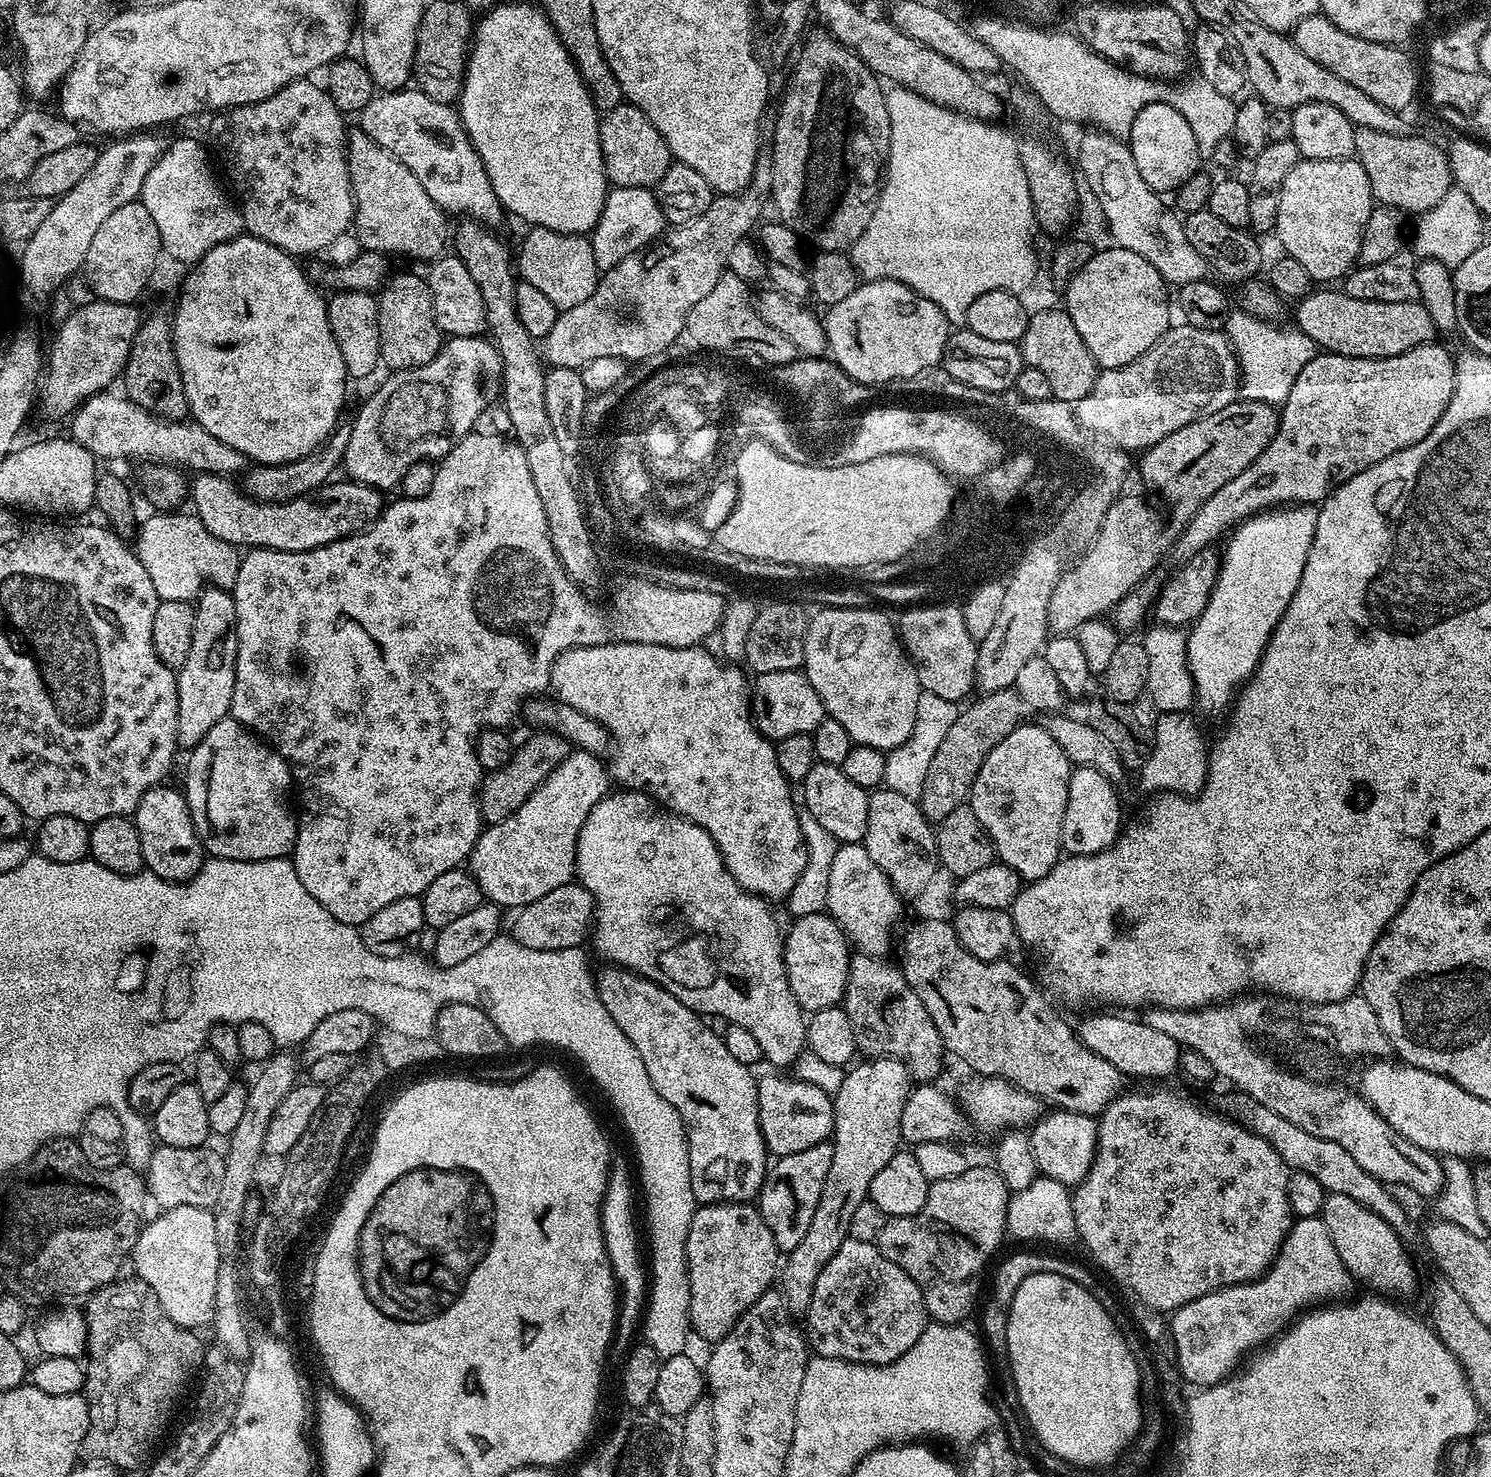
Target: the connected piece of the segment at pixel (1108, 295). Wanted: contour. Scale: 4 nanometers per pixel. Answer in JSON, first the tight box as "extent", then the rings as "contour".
{"extent":[1062,246,1170,369],"contour":[[[1111,246],[1103,251],[1096,250],[1090,260],[1073,273],[1066,285],[1068,293],[1063,293],[1062,300],[1070,318],[1074,318],[1078,334],[1082,334],[1082,342],[1086,342],[1086,350],[1090,350],[1097,365],[1101,369],[1120,368],[1150,350],[1170,327],[1167,290],[1165,280],[1154,266],[1150,266],[1150,262],[1146,262],[1146,258],[1138,258],[1138,254],[1130,254],[1130,250],[1125,248]]]}

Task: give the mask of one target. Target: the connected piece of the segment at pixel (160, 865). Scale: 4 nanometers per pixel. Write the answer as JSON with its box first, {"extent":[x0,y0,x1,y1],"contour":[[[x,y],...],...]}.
{"extent":[134,782,206,882],"contour":[[[161,782],[142,794],[142,802],[134,813],[134,823],[138,830],[138,842],[142,842],[145,869],[163,880],[183,882],[191,876],[197,876],[206,853],[200,835],[196,833],[188,799],[179,787],[167,788],[166,785]]]}

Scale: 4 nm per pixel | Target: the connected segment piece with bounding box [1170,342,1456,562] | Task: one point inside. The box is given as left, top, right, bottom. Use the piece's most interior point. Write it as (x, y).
(1343, 414)

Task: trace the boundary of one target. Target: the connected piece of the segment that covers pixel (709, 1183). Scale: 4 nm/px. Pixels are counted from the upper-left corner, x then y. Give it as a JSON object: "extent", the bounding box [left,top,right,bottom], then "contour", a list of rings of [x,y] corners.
{"extent":[594,966,770,1205],"contour":[[[604,966],[601,972],[595,973],[594,979],[598,998],[602,998],[606,1010],[610,1010],[610,1018],[618,1022],[618,1030],[622,1030],[634,1050],[638,1050],[638,1058],[642,1058],[642,1066],[646,1066],[654,1090],[658,1090],[682,1118],[688,1133],[690,1190],[694,1190],[697,1205],[755,1201],[768,1174],[770,1153],[759,1126],[758,1080],[755,1075],[752,1077],[753,1069],[730,1055],[723,1035],[707,1028],[701,1013],[678,1002],[678,998],[662,986],[619,966]]]}

